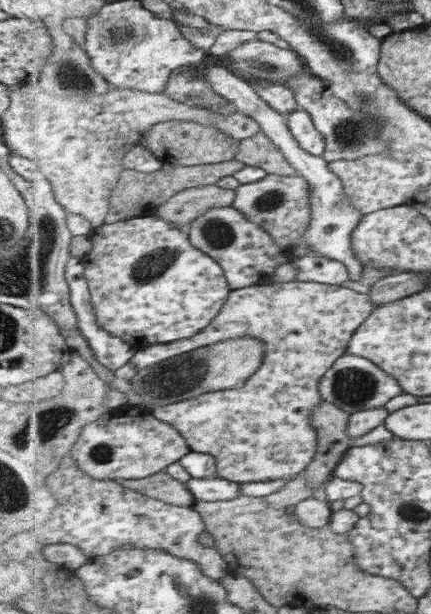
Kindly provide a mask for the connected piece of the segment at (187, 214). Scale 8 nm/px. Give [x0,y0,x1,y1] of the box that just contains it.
[153,183,236,235]

